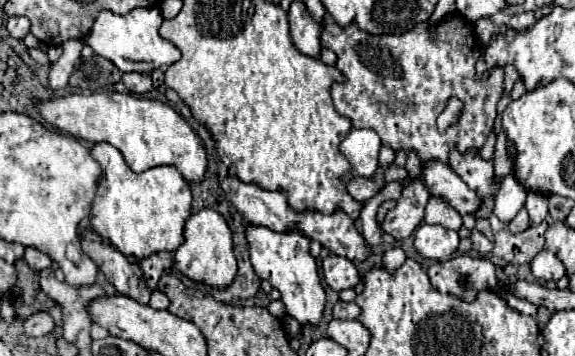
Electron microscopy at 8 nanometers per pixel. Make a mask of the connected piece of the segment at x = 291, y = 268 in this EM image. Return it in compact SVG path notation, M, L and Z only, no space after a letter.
M253 223L245 227L245 239L249 243L249 257L257 277L267 279L281 291L281 301L287 307L287 315L297 319L301 325L317 325L325 307L325 291L321 285L317 259L309 253L311 239L297 227L277 233L269 227Z

